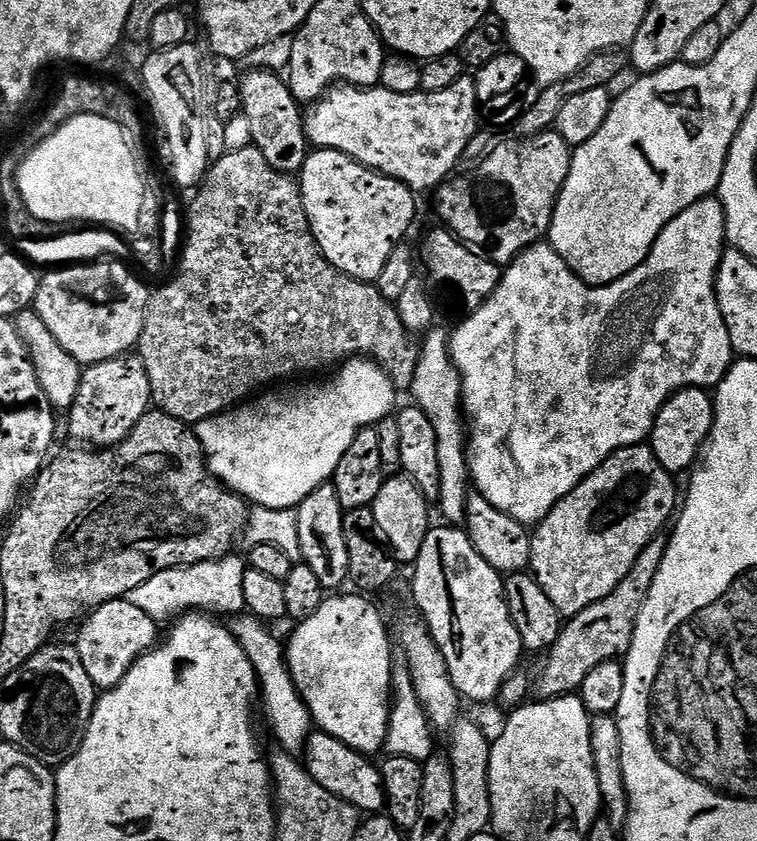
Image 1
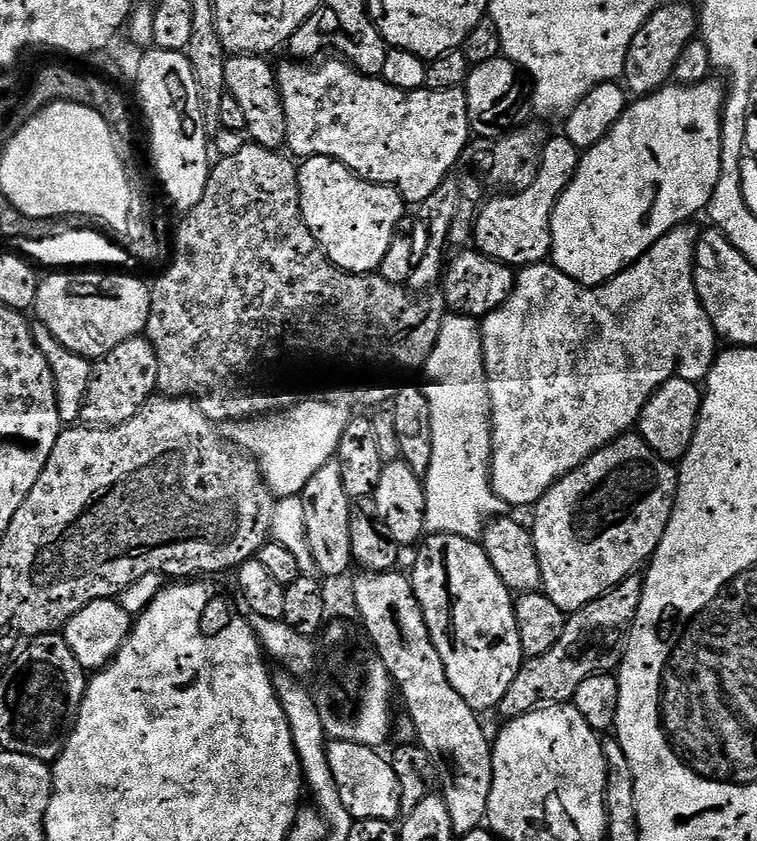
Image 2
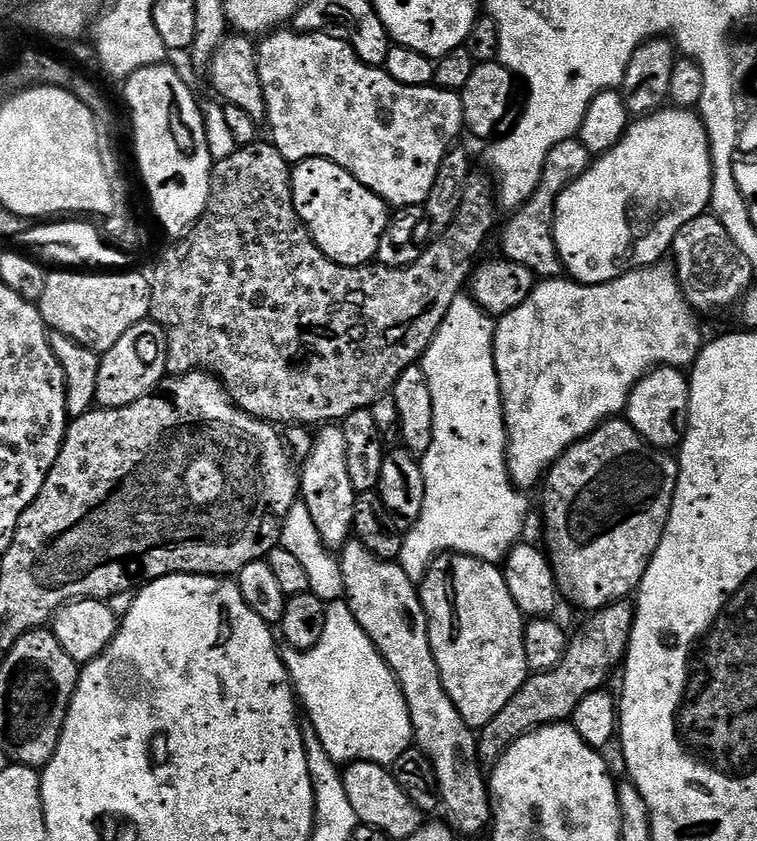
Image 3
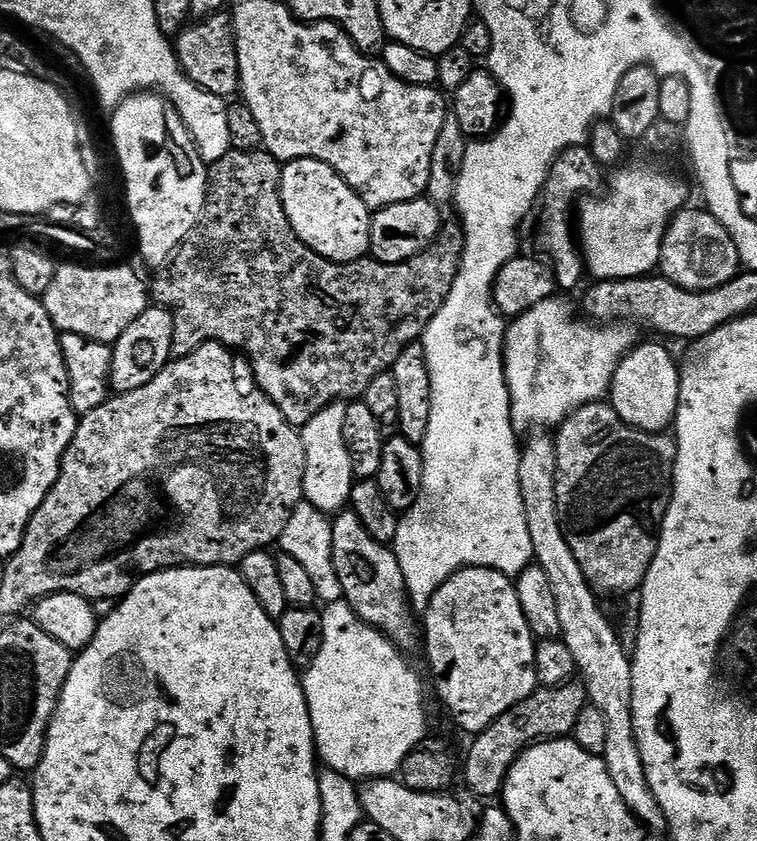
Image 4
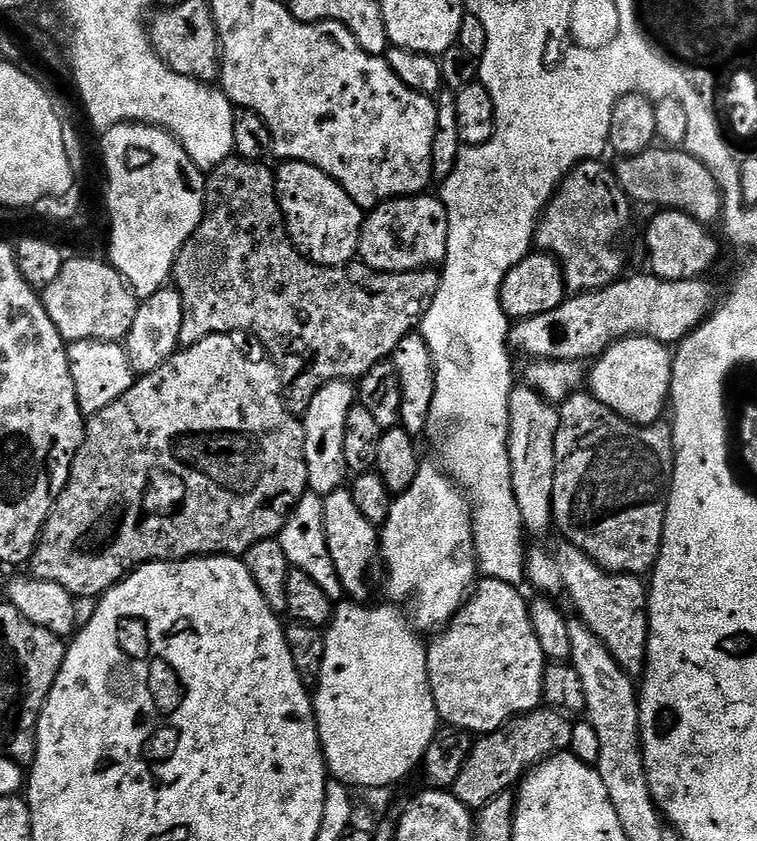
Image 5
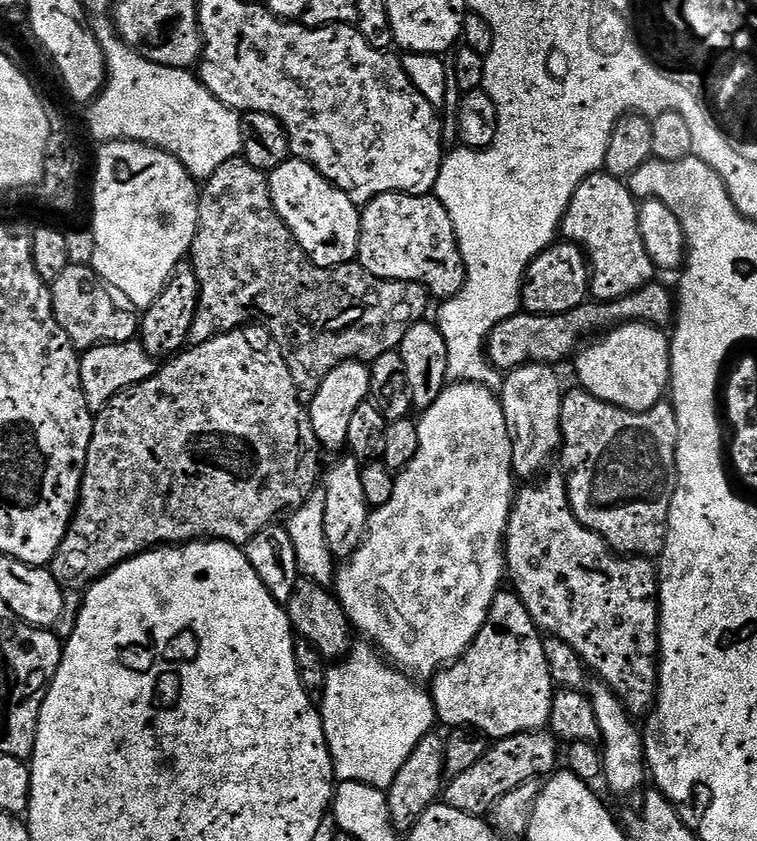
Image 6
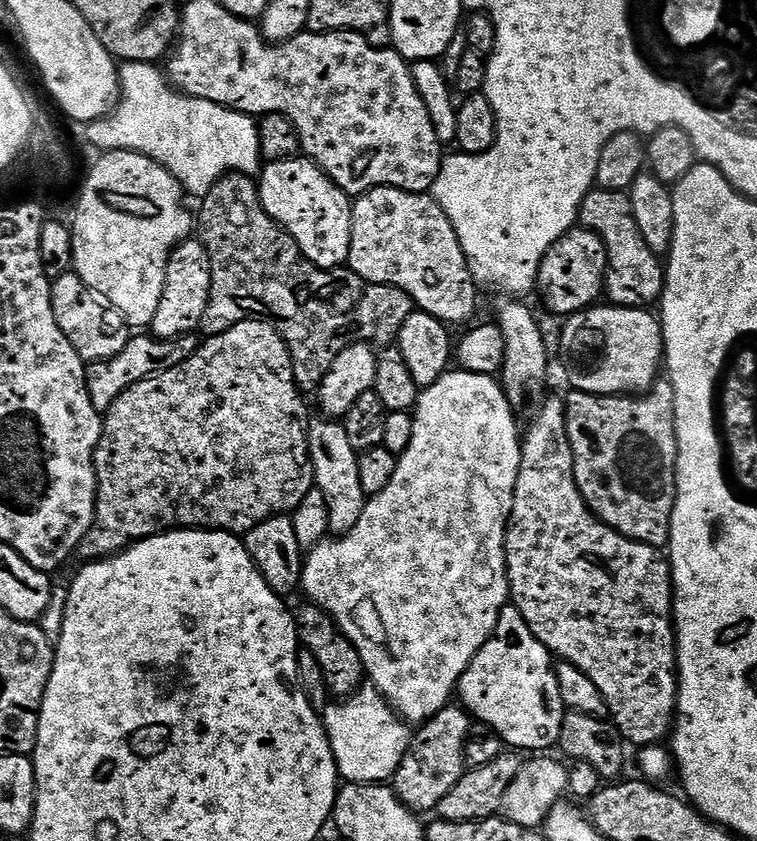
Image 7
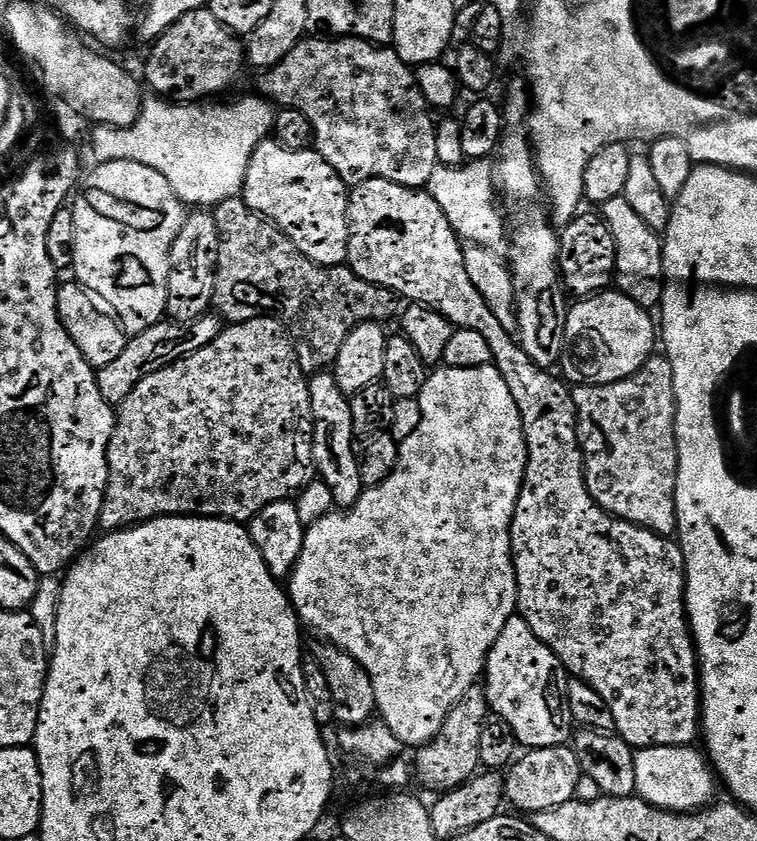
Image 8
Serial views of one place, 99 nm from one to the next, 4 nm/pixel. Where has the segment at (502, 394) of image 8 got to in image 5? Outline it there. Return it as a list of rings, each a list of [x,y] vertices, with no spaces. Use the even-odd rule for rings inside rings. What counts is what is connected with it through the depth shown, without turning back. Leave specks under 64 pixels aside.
[[[421,463],[410,490],[399,493],[390,506],[390,518],[379,529],[380,556],[388,571],[388,596],[392,602],[416,600],[416,609],[410,612],[415,627],[421,633],[439,633],[447,628],[456,611],[468,599],[478,580],[476,546],[472,542],[472,505],[469,497],[458,487],[455,480],[439,463]]]

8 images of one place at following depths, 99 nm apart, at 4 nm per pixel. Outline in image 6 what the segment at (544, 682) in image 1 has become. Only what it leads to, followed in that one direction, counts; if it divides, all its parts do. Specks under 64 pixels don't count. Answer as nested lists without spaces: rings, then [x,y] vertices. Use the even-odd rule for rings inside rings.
[[[548,730],[523,732],[489,743],[486,754],[482,754],[466,774],[451,777],[442,792],[443,803],[454,806],[454,810],[462,810],[462,814],[487,817],[502,794],[514,790],[514,786],[522,786],[522,782],[547,777],[557,767],[555,764],[559,756],[561,759],[561,745]]]

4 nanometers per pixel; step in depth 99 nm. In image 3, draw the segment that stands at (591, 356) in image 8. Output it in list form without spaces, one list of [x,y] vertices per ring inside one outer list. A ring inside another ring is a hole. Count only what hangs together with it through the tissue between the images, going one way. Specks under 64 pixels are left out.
[[[661,366],[652,369],[632,387],[628,396],[626,419],[633,430],[657,450],[675,449],[684,439],[684,427],[688,424],[690,390],[688,376],[681,369]]]

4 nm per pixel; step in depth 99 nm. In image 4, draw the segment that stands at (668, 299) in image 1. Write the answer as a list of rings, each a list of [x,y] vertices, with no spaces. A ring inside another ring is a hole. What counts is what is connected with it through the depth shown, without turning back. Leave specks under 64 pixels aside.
[[[564,298],[538,302],[538,306],[526,310],[526,314],[515,317],[504,334],[504,373],[512,399],[512,425],[518,434],[559,429],[564,419],[582,406],[603,401],[611,393],[616,367],[637,343],[631,327],[597,326],[579,315],[576,317],[571,306],[560,299]]]

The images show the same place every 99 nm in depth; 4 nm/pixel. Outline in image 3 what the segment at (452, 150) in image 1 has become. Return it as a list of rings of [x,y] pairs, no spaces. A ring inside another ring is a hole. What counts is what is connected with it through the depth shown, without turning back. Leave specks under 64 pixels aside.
[[[273,30],[259,41],[256,49],[256,61],[258,62],[258,78],[261,79],[262,94],[266,100],[266,125],[272,131],[270,143],[282,154],[282,158],[287,160],[289,165],[295,166],[301,160],[310,158],[326,158],[342,170],[346,170],[362,186],[369,188],[378,198],[382,198],[385,204],[393,209],[414,208],[423,205],[427,195],[430,194],[431,187],[438,175],[438,168],[442,165],[442,158],[457,143],[456,135],[465,131],[464,111],[460,101],[460,93],[448,92],[444,88],[427,86],[415,88],[414,86],[399,84],[383,67],[373,66],[362,62],[360,55],[356,53],[349,41],[339,37],[331,36],[328,32],[297,32],[295,30]]]

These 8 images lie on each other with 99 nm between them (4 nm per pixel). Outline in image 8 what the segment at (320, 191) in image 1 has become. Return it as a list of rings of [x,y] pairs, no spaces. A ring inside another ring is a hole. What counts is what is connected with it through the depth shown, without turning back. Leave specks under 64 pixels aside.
[[[275,139],[256,147],[246,170],[242,199],[257,217],[273,225],[306,258],[324,268],[343,265],[348,258],[349,189],[315,150],[286,150]]]

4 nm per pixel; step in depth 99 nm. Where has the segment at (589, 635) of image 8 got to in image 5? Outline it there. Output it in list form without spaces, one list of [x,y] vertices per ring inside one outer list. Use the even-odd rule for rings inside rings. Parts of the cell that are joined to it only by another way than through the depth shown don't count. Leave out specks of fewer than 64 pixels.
[[[428,195],[402,196],[398,200],[387,200],[386,203],[379,204],[365,215],[364,229],[360,235],[360,250],[358,253],[359,259],[364,265],[368,268],[373,268],[375,272],[417,272],[419,268],[435,269],[437,266],[443,265],[445,258],[448,257],[448,210],[445,208],[444,201],[439,195]],[[564,542],[561,545],[561,548],[556,548],[553,552],[548,548],[529,547],[527,549],[527,583],[541,588],[544,591],[541,593],[544,594],[556,594],[552,592],[561,588],[568,595],[573,610],[580,615],[577,616],[579,623],[587,626],[604,643],[606,650],[610,650],[610,654],[616,659],[618,666],[622,666],[625,674],[633,678],[639,677],[644,671],[648,658],[648,588],[645,581],[638,576],[625,576],[623,572],[607,572],[572,544]]]

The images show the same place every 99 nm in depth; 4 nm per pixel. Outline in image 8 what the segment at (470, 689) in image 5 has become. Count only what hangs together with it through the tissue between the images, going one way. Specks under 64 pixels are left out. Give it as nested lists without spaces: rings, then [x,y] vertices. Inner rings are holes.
[[[523,616],[510,617],[488,652],[482,687],[491,715],[510,729],[521,749],[558,748],[569,743],[570,717],[560,672],[560,659],[536,637]]]

